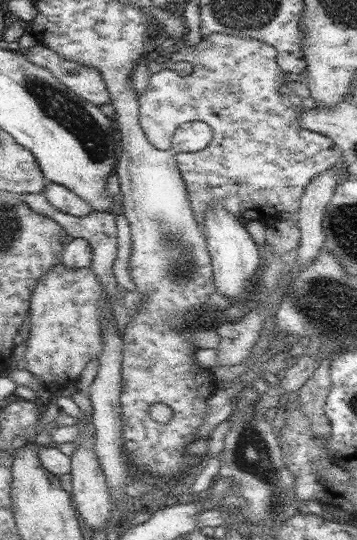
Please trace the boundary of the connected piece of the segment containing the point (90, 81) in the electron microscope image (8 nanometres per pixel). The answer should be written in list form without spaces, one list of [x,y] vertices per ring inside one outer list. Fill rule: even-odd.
[[[39,43],[25,51],[25,55],[37,65],[49,69],[65,87],[83,101],[89,101],[97,107],[111,103],[105,80],[97,68],[62,58],[56,51],[39,46]]]

